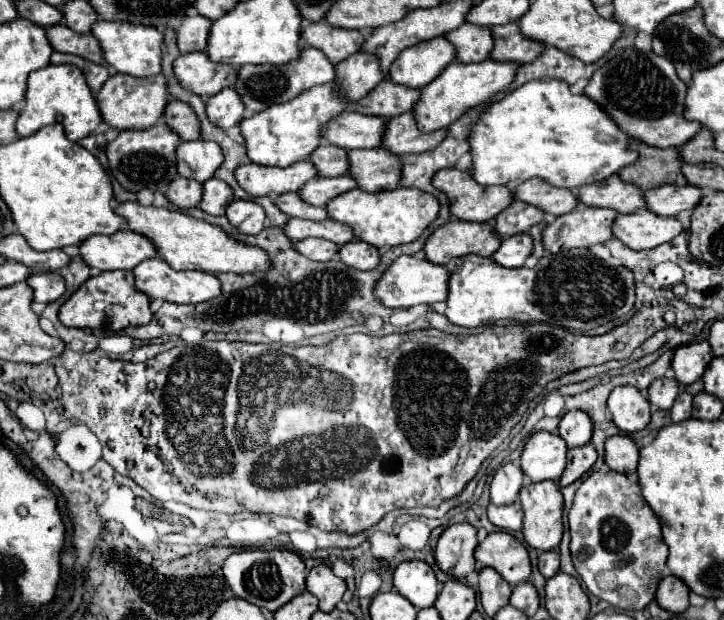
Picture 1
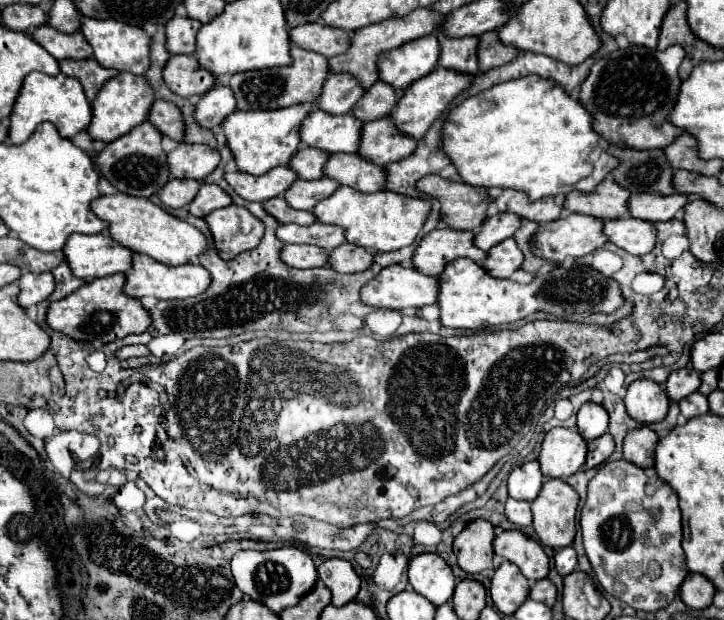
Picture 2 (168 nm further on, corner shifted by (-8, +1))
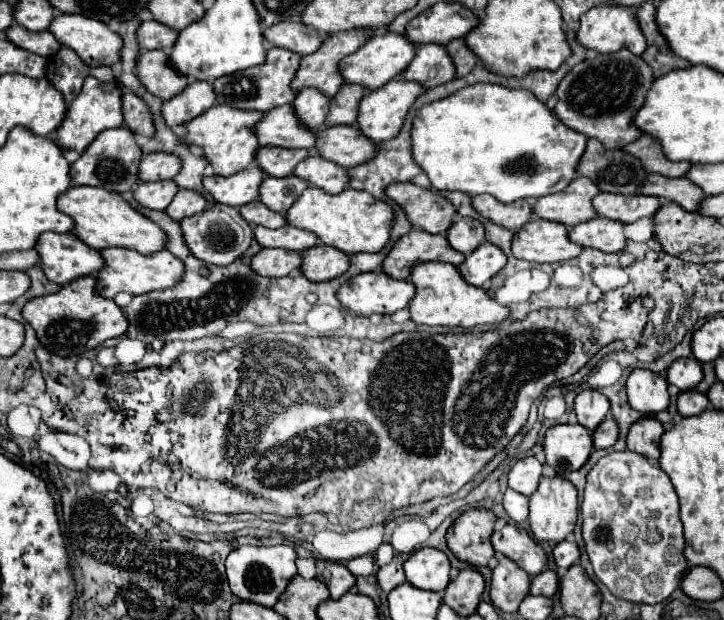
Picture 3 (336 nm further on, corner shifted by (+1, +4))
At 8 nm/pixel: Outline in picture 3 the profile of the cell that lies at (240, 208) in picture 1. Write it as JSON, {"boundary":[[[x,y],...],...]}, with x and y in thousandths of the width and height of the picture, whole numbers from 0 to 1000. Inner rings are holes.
{"boundary":[[[294,327],[280,344],[269,344],[264,350],[253,353],[250,366],[253,366],[256,392],[264,402],[264,408],[289,427],[322,424],[327,415],[333,415],[344,402],[344,392],[349,385],[349,369],[330,347],[330,337],[322,337],[322,334],[314,334],[305,327]]]}

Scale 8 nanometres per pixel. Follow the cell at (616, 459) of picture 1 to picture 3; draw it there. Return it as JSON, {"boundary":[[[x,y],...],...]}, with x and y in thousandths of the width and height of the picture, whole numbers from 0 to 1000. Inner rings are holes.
{"boundary":[[[902,673],[883,676],[869,692],[866,724],[894,737],[899,747],[907,747],[907,740],[910,740],[910,708],[913,708],[916,695],[919,692],[907,676],[902,676]]]}

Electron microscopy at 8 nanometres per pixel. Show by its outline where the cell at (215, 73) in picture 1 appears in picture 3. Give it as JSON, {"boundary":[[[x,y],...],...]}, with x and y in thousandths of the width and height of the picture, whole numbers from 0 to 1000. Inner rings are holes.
{"boundary":[[[198,82],[189,98],[189,124],[206,150],[225,163],[239,160],[253,147],[253,140],[258,140],[258,127],[231,102],[231,89],[225,82]]]}

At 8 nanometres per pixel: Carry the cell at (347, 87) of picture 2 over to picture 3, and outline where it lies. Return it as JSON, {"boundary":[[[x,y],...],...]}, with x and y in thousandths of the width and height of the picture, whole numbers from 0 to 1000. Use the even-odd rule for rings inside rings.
{"boundary":[[[424,140],[424,147],[413,147],[410,160],[405,163],[405,173],[407,173],[413,192],[430,211],[441,211],[452,189],[454,166],[457,166],[457,156],[441,153],[441,147],[435,147],[435,140]]]}

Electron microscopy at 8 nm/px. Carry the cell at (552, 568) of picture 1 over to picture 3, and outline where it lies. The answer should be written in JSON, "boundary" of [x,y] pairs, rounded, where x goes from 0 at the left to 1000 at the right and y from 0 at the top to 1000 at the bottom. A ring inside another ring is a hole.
{"boundary":[[[780,869],[780,873],[775,873],[775,876],[767,879],[764,902],[767,902],[767,908],[769,908],[772,918],[786,918],[800,902],[800,882],[791,873]]]}

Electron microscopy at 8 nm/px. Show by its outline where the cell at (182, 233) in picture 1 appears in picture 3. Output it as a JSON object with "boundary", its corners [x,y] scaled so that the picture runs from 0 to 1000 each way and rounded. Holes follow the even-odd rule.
{"boundary":[[[98,302],[81,318],[79,334],[101,350],[101,376],[128,402],[140,405],[142,398],[175,398],[192,405],[195,411],[211,411],[214,405],[225,405],[231,395],[231,379],[225,379],[225,369],[184,337],[164,311],[159,315],[156,308],[140,302]]]}

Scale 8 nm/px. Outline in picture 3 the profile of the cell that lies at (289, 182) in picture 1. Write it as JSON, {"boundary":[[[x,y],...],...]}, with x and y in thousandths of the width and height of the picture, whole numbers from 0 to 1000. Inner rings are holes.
{"boundary":[[[347,266],[338,276],[330,276],[316,285],[305,285],[305,282],[283,285],[280,298],[297,318],[300,327],[333,334],[333,331],[355,321],[363,289],[366,289],[363,276],[358,276],[358,269],[352,269],[352,266]]]}

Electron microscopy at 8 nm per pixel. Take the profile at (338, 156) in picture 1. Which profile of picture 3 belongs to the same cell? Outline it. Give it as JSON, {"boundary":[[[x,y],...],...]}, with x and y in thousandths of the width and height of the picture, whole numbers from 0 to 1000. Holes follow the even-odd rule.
{"boundary":[[[360,237],[355,244],[358,269],[377,285],[399,285],[413,260],[424,253],[424,240],[394,240],[394,237]]]}

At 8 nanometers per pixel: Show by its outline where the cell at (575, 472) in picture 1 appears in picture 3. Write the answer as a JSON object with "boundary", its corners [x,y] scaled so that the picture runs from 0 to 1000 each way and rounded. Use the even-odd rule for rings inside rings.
{"boundary":[[[838,673],[822,695],[819,695],[819,721],[822,724],[841,724],[849,711],[852,711],[852,698],[855,698],[855,689],[852,682]]]}

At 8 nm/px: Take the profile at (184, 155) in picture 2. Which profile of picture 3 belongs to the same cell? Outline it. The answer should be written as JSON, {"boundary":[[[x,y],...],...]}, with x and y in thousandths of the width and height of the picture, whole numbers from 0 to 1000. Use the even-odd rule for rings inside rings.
{"boundary":[[[214,244],[209,250],[200,250],[195,266],[192,266],[192,285],[195,292],[222,292],[222,289],[239,289],[247,279],[247,263],[244,250],[231,250],[225,244]]]}

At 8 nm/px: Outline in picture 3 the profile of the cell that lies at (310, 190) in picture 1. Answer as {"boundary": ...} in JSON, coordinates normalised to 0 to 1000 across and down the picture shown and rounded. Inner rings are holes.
{"boundary":[[[410,282],[391,289],[366,285],[358,305],[358,324],[383,344],[394,344],[421,305],[424,305],[424,292],[413,289]]]}

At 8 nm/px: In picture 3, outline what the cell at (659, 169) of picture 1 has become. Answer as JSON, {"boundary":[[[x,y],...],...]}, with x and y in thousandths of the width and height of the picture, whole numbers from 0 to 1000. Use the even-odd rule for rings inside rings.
{"boundary":[[[814,224],[800,263],[800,282],[819,289],[830,308],[880,315],[894,276],[888,276],[888,266],[874,250],[858,240],[836,240],[825,224]]]}

